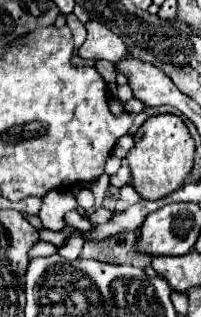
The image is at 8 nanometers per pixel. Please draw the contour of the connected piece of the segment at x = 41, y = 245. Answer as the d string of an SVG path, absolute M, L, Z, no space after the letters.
M40 241L34 245L29 251L29 257L32 259L39 254L49 254L49 256L57 253L57 246L53 245L50 242Z

